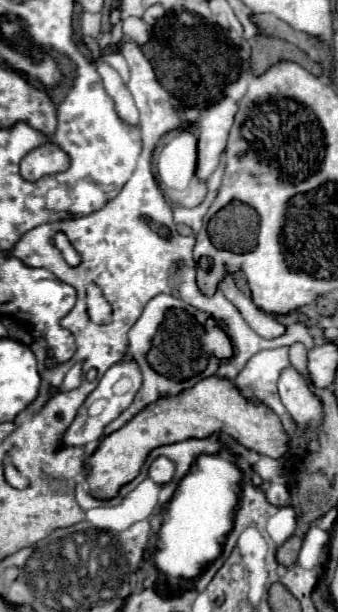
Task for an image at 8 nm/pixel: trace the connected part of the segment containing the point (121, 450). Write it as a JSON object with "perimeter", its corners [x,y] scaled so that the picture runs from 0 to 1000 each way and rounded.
{"perimeter":[[[624,613],[583,623],[565,636],[547,636],[518,649],[470,649],[388,688],[376,688],[358,701],[334,704],[328,711],[305,711],[287,734],[263,747],[263,806],[287,815],[328,815],[346,809],[358,792],[393,786],[411,776],[429,747],[453,730],[524,724],[559,714],[618,714],[636,704],[666,704],[731,734],[808,750],[837,747],[861,724],[861,714],[820,675],[808,675],[784,658],[749,649],[719,649],[689,619]]]}

